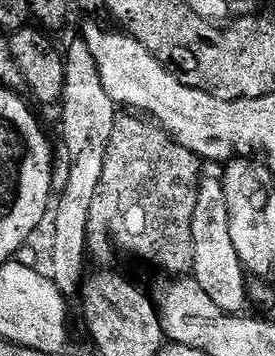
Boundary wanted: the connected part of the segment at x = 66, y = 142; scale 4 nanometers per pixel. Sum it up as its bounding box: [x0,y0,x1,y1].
[52,39,118,299]

